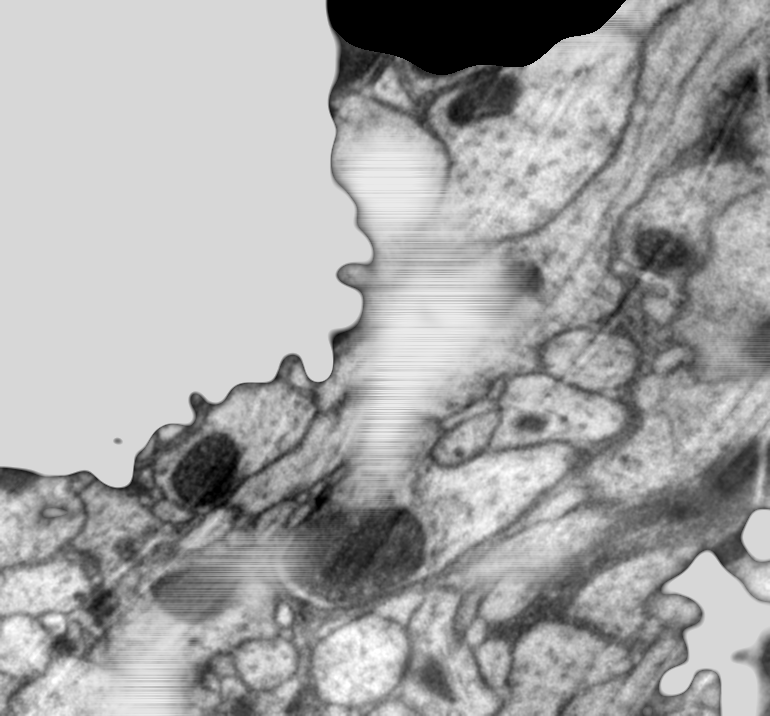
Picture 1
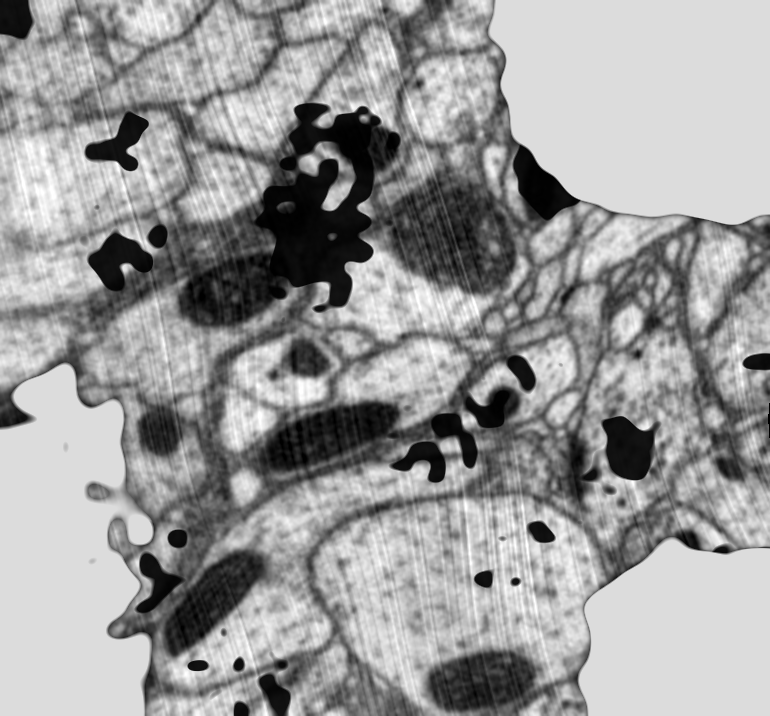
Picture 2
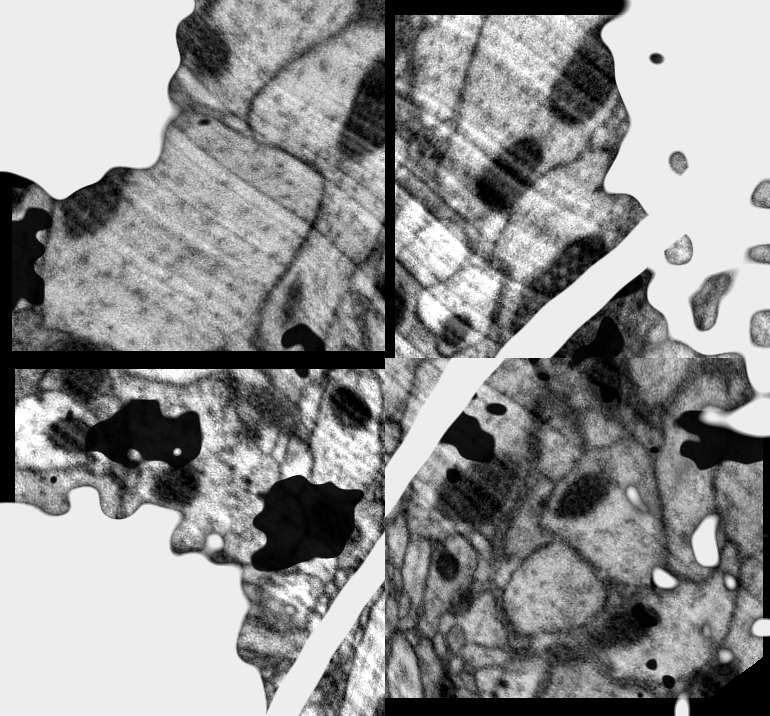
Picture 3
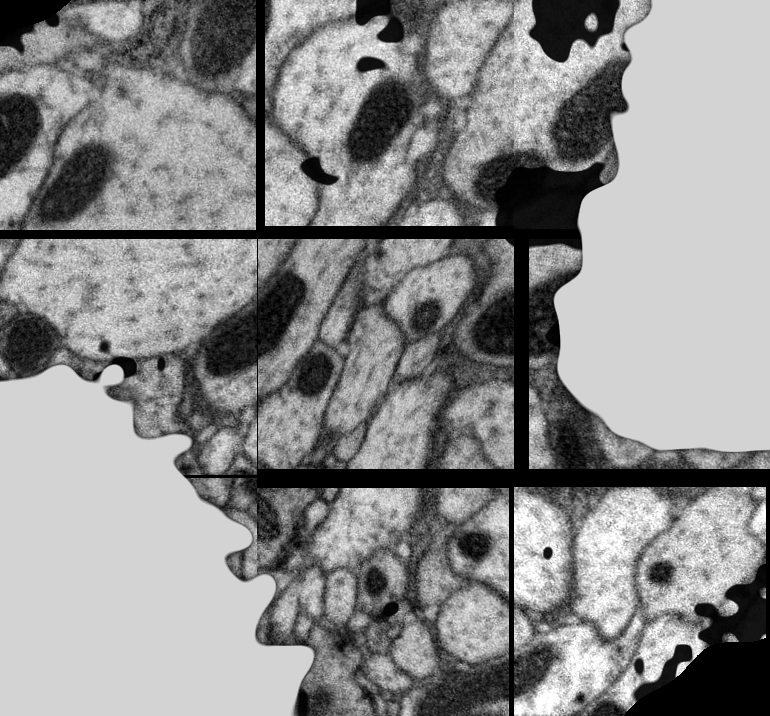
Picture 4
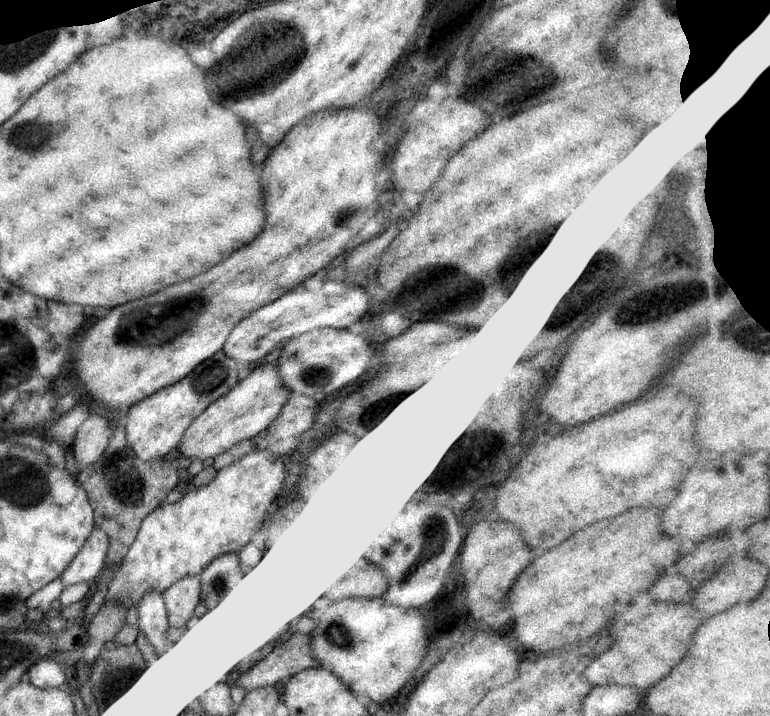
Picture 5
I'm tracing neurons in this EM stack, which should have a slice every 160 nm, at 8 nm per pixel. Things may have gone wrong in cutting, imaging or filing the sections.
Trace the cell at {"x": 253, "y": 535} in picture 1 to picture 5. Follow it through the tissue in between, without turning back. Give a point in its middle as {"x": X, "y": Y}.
{"x": 180, "y": 599}

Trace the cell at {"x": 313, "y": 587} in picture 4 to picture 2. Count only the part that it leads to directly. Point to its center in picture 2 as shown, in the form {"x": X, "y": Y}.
{"x": 548, "y": 280}

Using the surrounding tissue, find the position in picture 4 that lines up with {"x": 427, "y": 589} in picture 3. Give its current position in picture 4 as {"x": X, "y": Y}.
{"x": 343, "y": 607}

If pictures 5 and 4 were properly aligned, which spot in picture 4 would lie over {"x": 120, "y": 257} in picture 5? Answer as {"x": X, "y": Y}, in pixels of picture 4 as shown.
{"x": 173, "y": 303}

